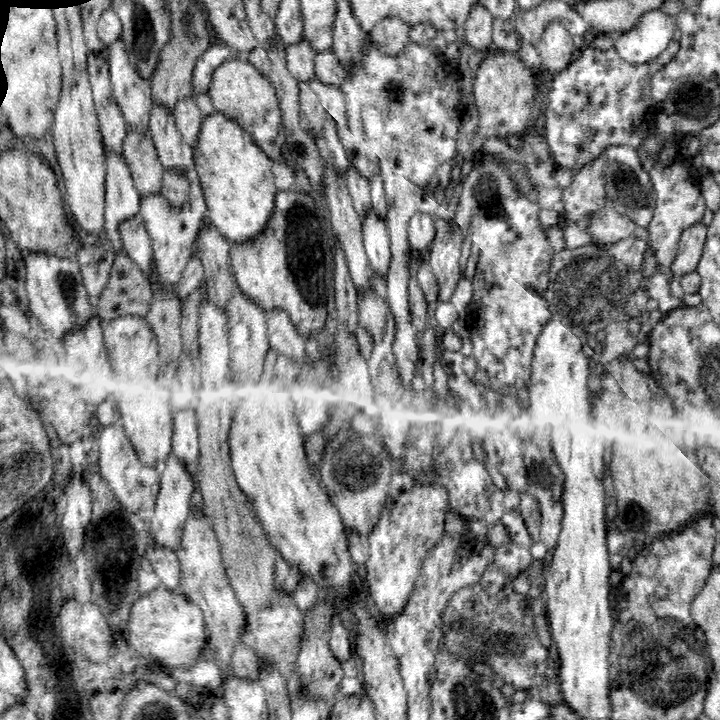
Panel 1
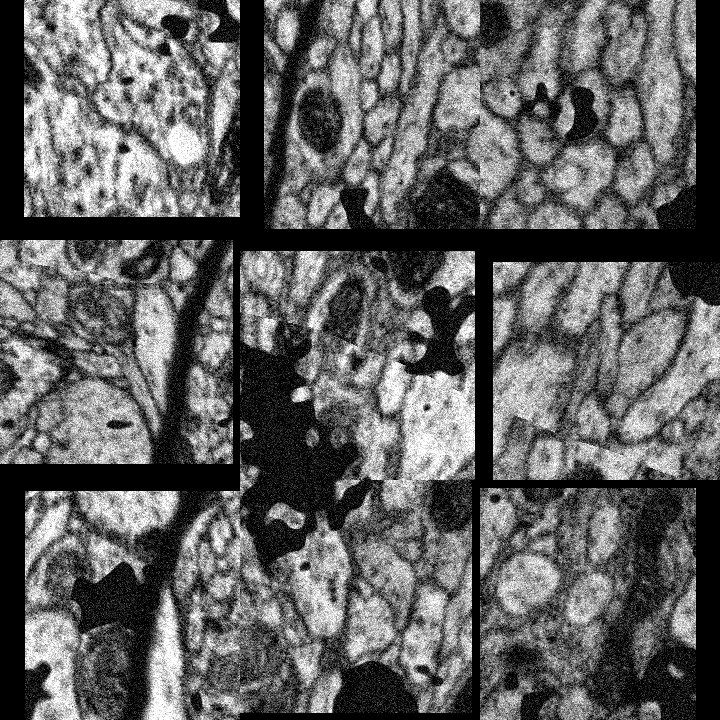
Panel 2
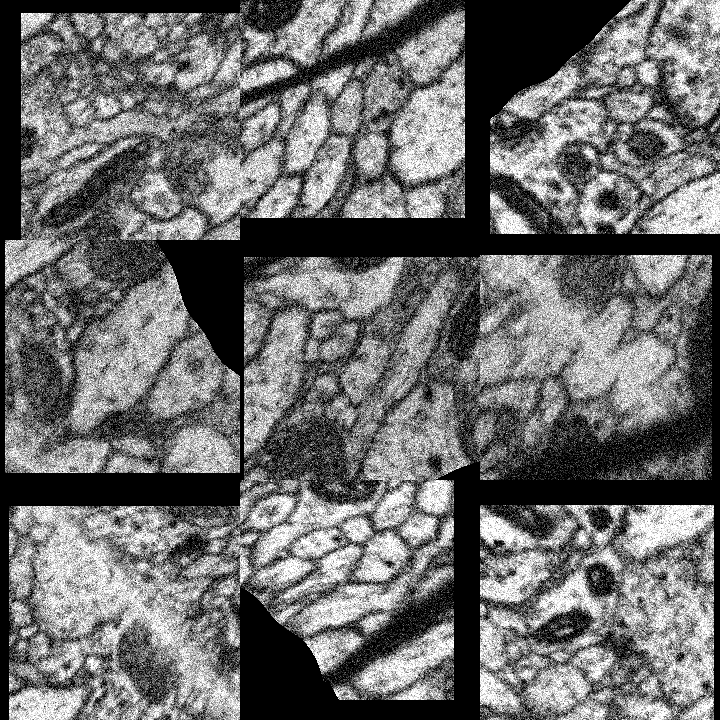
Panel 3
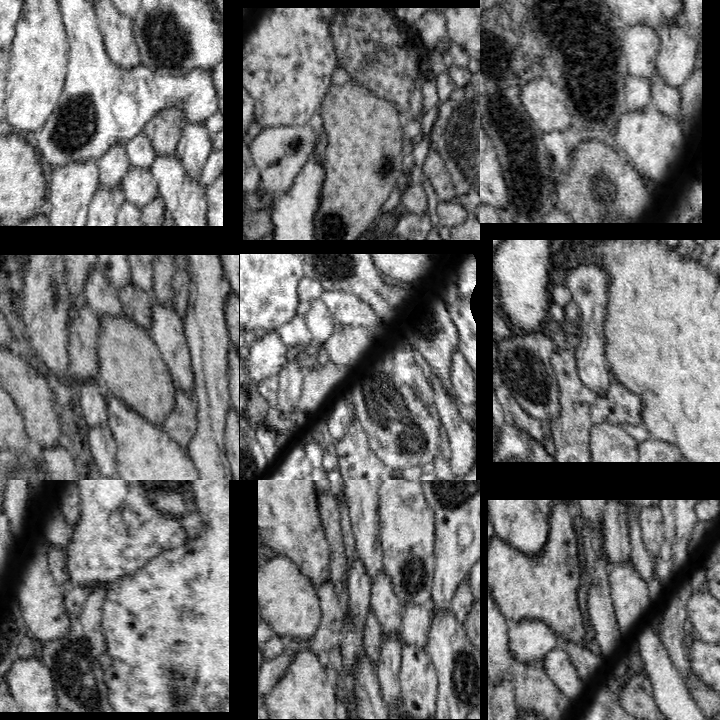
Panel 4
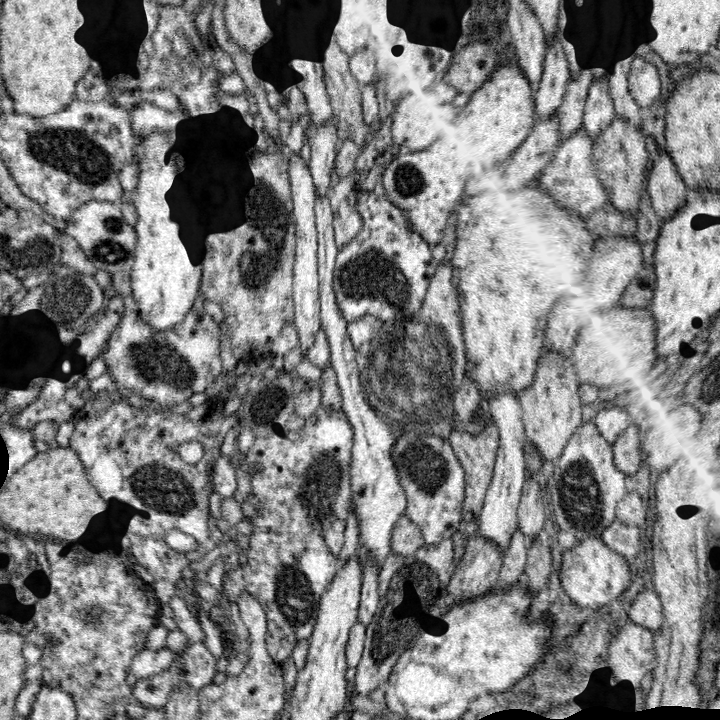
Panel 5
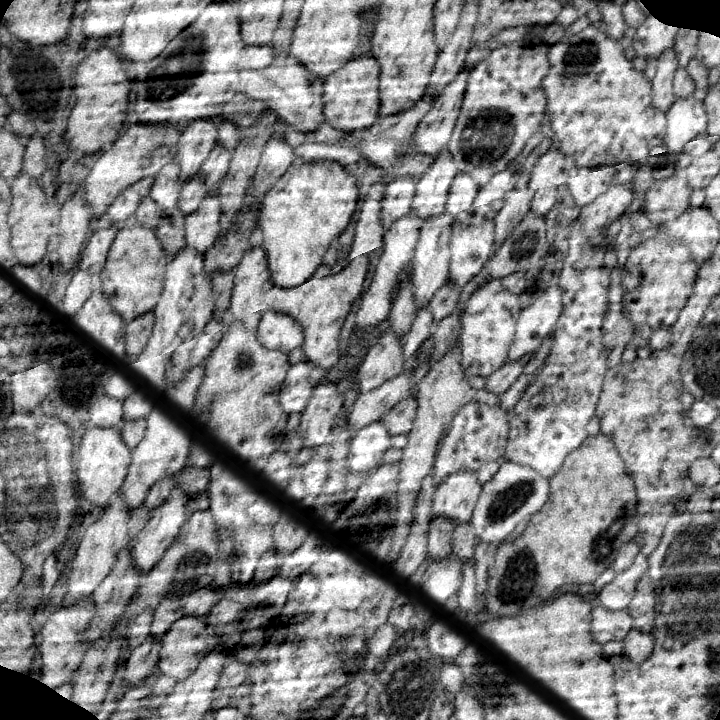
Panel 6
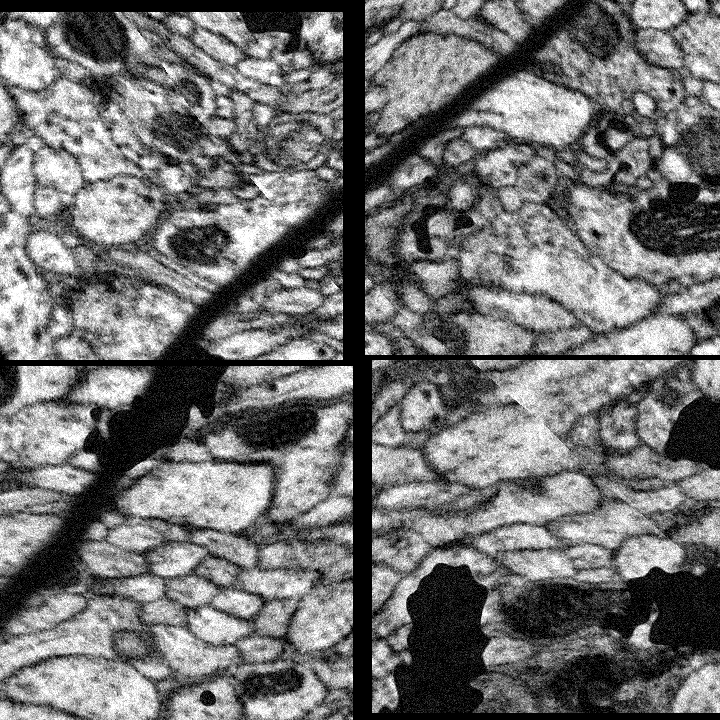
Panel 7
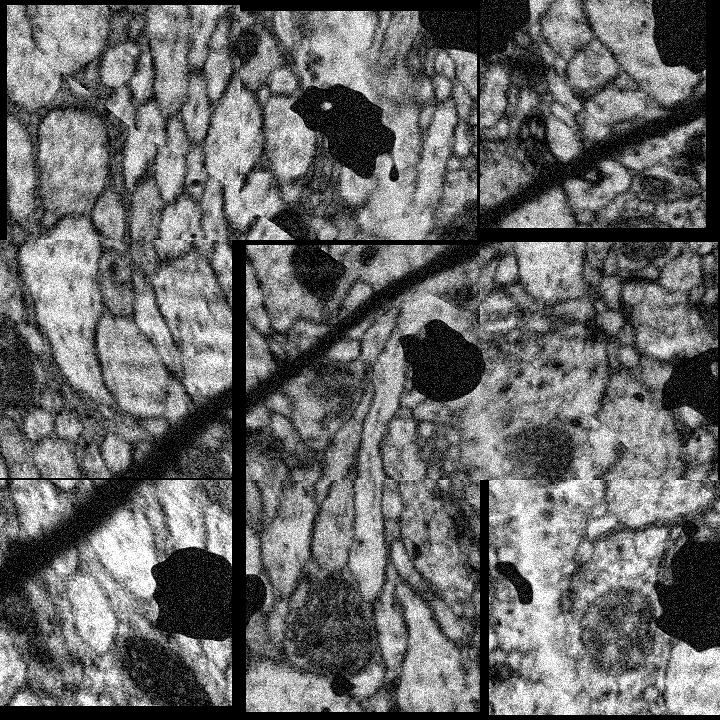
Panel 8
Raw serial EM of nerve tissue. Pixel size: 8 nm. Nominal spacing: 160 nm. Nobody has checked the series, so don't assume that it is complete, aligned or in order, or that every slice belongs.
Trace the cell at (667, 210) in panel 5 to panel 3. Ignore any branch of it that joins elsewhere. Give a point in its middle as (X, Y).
(369, 155)

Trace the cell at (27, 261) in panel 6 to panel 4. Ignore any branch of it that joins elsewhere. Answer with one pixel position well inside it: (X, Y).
(31, 390)

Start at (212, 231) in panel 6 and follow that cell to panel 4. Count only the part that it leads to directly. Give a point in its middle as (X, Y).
(153, 215)

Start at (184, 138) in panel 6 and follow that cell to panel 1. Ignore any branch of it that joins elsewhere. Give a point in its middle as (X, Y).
(111, 122)

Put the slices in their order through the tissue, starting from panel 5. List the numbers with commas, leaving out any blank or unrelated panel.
5, 8, 3, 2, 1, 7, 4, 6

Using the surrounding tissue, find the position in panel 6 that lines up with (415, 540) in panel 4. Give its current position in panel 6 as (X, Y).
(501, 111)

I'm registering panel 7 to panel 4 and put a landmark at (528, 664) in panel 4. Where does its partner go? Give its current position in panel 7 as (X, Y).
(416, 440)

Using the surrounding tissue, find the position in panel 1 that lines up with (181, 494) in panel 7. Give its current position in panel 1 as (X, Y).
(247, 183)

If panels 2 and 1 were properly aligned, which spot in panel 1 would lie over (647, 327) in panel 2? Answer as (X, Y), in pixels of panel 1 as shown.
(142, 327)

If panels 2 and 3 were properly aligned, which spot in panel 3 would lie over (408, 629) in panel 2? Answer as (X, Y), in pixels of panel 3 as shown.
(618, 292)

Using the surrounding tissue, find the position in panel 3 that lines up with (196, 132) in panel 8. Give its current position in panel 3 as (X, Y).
(252, 132)

